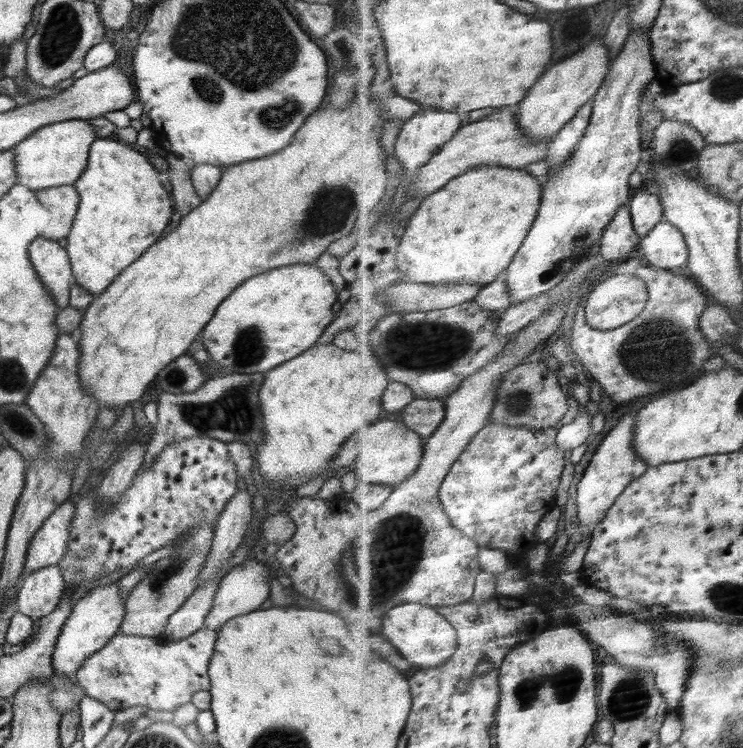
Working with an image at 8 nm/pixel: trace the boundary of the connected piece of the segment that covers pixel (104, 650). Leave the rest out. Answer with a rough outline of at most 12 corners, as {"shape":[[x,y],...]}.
{"shape":[[118,632],[75,680],[115,713],[210,690],[217,632]]}

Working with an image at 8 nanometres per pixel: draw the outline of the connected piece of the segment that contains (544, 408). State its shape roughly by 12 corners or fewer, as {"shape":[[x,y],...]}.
{"shape":[[553,363],[504,378],[491,422],[562,428],[571,405]]}

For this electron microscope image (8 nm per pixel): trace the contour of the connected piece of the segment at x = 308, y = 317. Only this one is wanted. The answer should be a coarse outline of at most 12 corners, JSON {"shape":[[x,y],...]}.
{"shape":[[316,264],[248,278],[200,334],[227,374],[317,344],[343,302]]}

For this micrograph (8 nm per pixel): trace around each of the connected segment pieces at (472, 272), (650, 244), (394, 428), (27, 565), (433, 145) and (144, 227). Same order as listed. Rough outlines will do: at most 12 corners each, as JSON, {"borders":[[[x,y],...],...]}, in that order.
{"borders":[[[488,165],[426,197],[399,247],[404,280],[501,280],[543,180]],[[664,220],[640,250],[649,265],[678,271],[691,262],[684,231]],[[387,414],[356,436],[349,471],[397,486],[416,474],[426,438]],[[66,500],[28,543],[21,581],[60,564],[71,540],[74,504]],[[424,109],[406,121],[396,155],[424,168],[456,137],[461,113]],[[98,137],[62,241],[93,296],[175,210],[149,157]]]}

